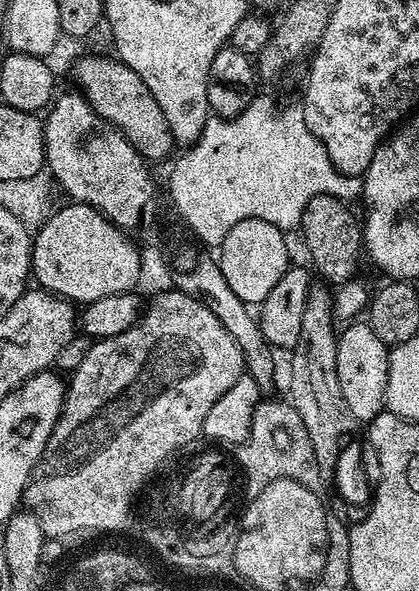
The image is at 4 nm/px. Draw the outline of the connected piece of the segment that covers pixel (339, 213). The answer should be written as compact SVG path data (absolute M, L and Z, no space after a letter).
M322 193L309 203L303 212L301 230L303 229L303 241L307 244L307 253L315 260L313 269L316 274L324 277L322 280L328 286L338 287L356 276L355 268L359 265L359 253L361 257L361 225L351 214L352 206L345 201L338 201Z

